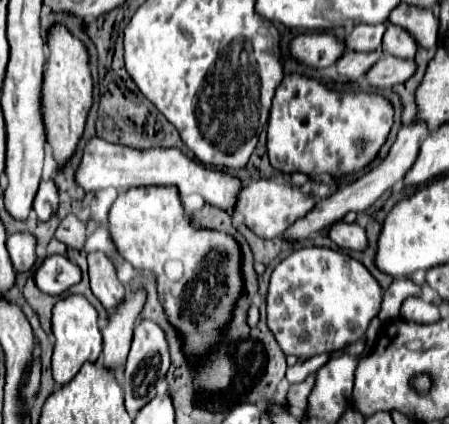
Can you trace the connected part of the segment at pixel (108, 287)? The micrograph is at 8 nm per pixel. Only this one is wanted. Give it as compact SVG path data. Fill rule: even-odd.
M89 253L89 279L91 279L91 291L95 297L103 303L107 313L111 315L123 301L125 301L125 287L115 275L113 263L107 259L105 253Z

